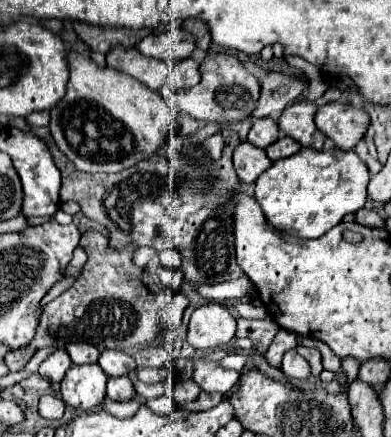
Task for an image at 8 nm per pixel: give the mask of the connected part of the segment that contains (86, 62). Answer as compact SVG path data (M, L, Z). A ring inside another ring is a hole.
M67 51L67 65L67 93L51 109L49 129L57 147L79 171L119 173L155 155L171 131L180 131L177 109L167 107L157 91L151 91L117 69L99 67L91 57L77 51Z

